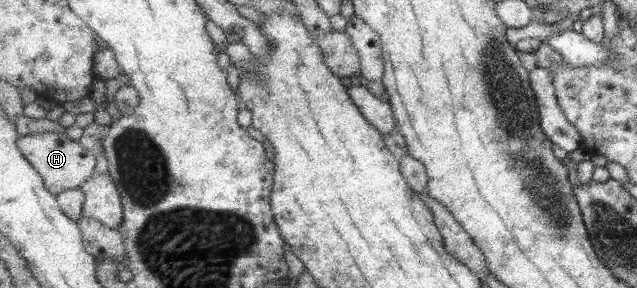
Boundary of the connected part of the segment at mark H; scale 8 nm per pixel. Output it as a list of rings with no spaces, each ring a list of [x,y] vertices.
[[[44,132],[27,134],[18,139],[18,146],[23,156],[44,177],[46,186],[56,196],[67,190],[80,189],[91,179],[97,167],[97,157],[86,147],[81,147],[78,140],[71,140],[66,134]]]

